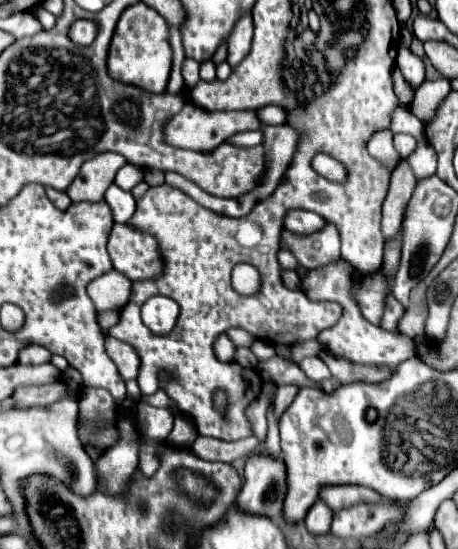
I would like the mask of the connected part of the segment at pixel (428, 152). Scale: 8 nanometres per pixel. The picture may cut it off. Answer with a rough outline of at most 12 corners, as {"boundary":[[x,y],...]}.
{"boundary":[[419,141],[407,159],[417,179],[435,175],[437,153]]}

